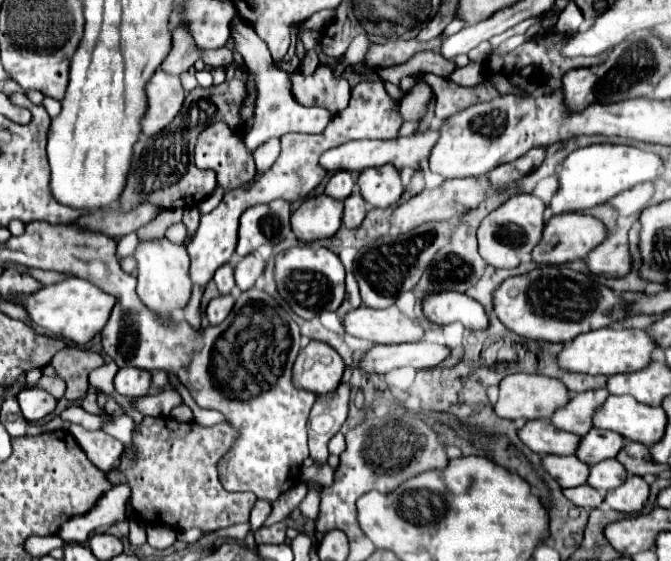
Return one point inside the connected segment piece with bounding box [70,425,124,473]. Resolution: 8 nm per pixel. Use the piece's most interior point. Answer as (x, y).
(102, 449)

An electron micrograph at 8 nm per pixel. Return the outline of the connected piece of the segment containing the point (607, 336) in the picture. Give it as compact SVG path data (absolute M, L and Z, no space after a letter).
M596 329L582 333L556 353L556 365L568 373L588 373L588 375L616 375L644 369L650 363L650 353L654 349L652 337L642 329Z

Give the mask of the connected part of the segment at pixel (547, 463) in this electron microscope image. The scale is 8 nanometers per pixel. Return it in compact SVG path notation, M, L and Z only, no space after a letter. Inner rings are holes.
M544 455L542 469L558 481L560 487L578 487L584 485L588 479L588 465L578 461L574 455L560 457L560 455Z

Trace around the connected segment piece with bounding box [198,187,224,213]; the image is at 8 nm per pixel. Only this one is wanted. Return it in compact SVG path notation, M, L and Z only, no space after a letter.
M216 187L200 205L198 205L198 209L200 209L200 213L210 213L218 203L220 203L220 199L224 197L224 189L220 189L220 187Z

